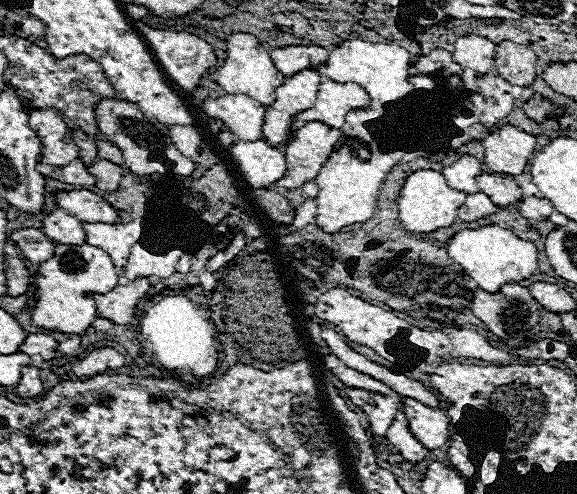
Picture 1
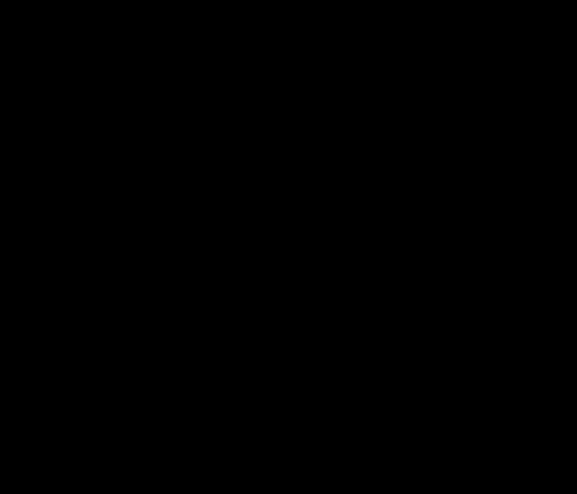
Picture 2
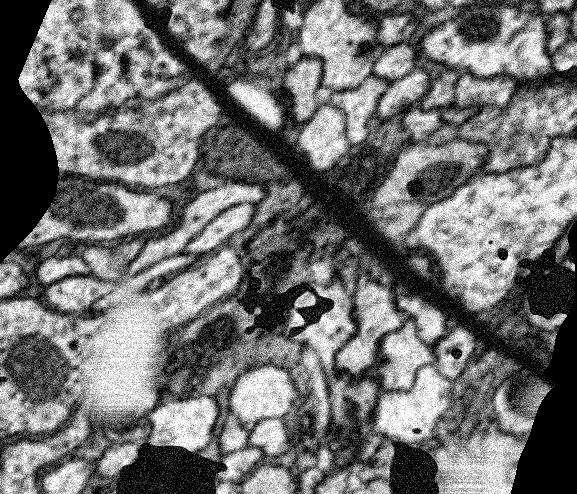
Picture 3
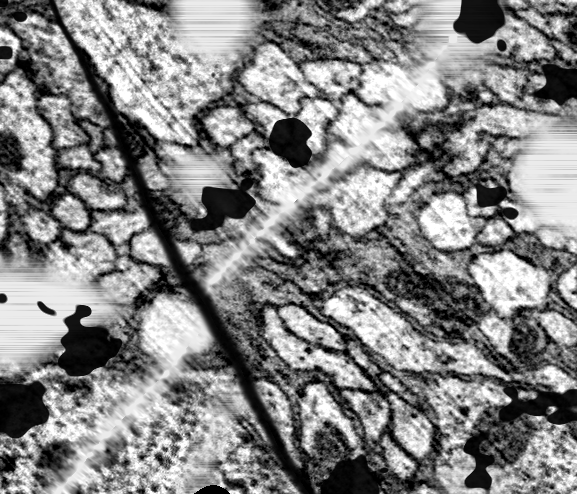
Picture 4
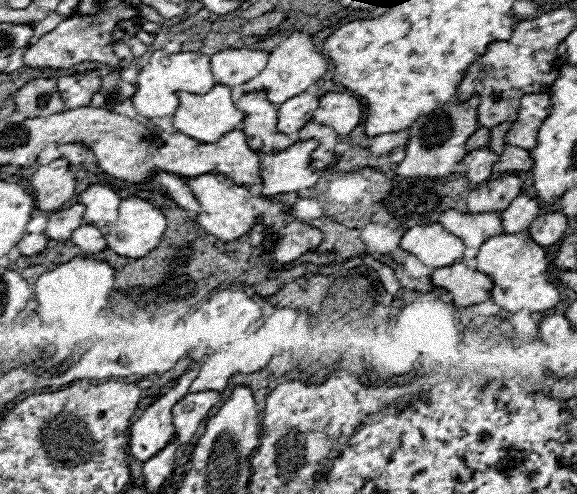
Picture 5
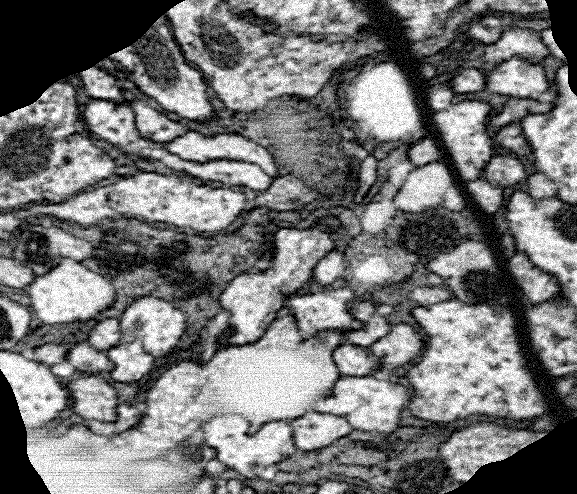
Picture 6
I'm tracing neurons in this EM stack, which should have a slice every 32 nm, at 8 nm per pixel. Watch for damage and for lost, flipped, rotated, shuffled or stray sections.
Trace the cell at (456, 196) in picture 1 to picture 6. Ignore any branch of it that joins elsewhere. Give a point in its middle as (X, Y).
(158, 324)

